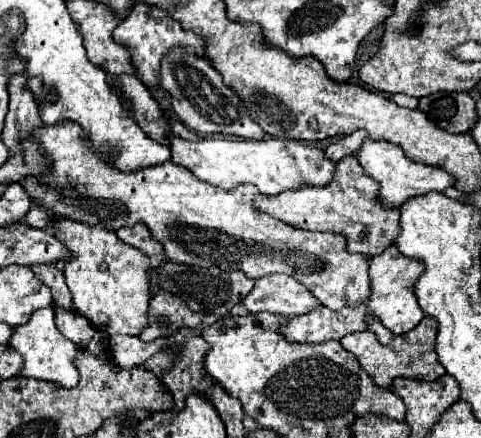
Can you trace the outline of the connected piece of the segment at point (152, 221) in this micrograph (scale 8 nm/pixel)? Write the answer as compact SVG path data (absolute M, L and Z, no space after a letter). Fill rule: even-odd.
M72 121L42 125L34 129L28 139L42 147L42 153L48 159L48 167L42 175L24 177L20 185L34 205L44 207L58 217L88 225L102 225L110 231L134 223L144 223L150 229L152 239L162 243L170 261L198 267L218 267L222 271L242 271L250 279L258 279L268 273L284 273L302 283L318 301L334 311L356 303L356 299L368 297L368 261L364 255L348 253L344 237L340 235L296 229L262 211L256 211L252 199L260 195L260 191L252 185L238 185L226 191L200 181L188 169L172 161L162 163L160 167L150 167L148 171L138 171L136 175L120 175L120 171L112 171L112 167L108 167L100 155L92 155L92 149L82 139L82 127Z

